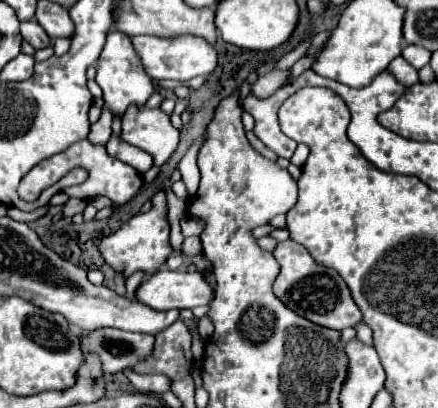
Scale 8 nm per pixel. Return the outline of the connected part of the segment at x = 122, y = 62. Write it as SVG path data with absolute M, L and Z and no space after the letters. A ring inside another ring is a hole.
M109 31L107 33L107 43L105 43L103 53L101 53L99 61L97 61L97 77L95 77L95 81L103 89L105 105L113 111L113 115L123 115L125 109L131 103L143 105L149 99L149 95L153 93L153 81L145 73L141 57L133 49L129 35L121 33L121 31Z

